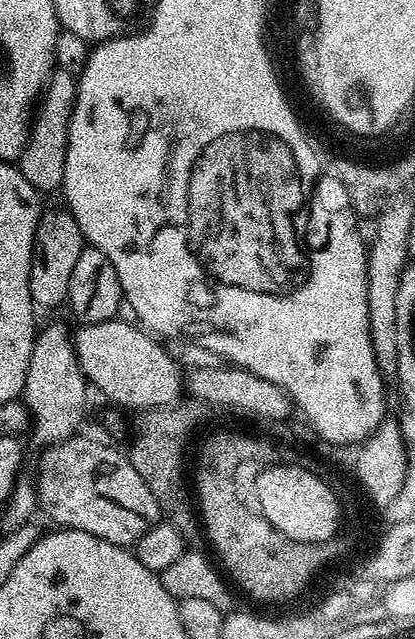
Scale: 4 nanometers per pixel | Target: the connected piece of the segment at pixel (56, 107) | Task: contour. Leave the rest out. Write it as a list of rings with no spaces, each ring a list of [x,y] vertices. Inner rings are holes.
[[[55,68],[47,78],[41,99],[33,113],[31,133],[27,135],[27,145],[19,155],[17,167],[25,182],[29,182],[29,186],[33,186],[40,194],[58,193],[62,189],[65,178],[65,154],[69,142],[69,122],[78,89],[79,81],[76,76],[69,74],[69,70]]]

